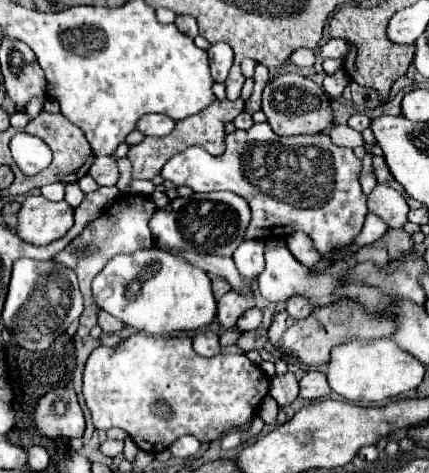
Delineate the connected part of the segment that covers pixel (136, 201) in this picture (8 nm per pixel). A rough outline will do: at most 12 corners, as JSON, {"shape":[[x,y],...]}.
{"shape":[[119,196],[53,260],[79,278],[79,338],[97,326],[93,278],[115,254],[153,248],[155,204]]}

